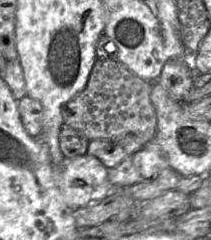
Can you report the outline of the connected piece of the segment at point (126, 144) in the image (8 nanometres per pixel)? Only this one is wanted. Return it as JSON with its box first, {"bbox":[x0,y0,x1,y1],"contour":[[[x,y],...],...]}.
{"bbox":[87,134,144,169],"contour":[[[134,134],[122,138],[96,139],[89,141],[87,154],[98,158],[107,169],[112,169],[144,145],[144,140]]]}

